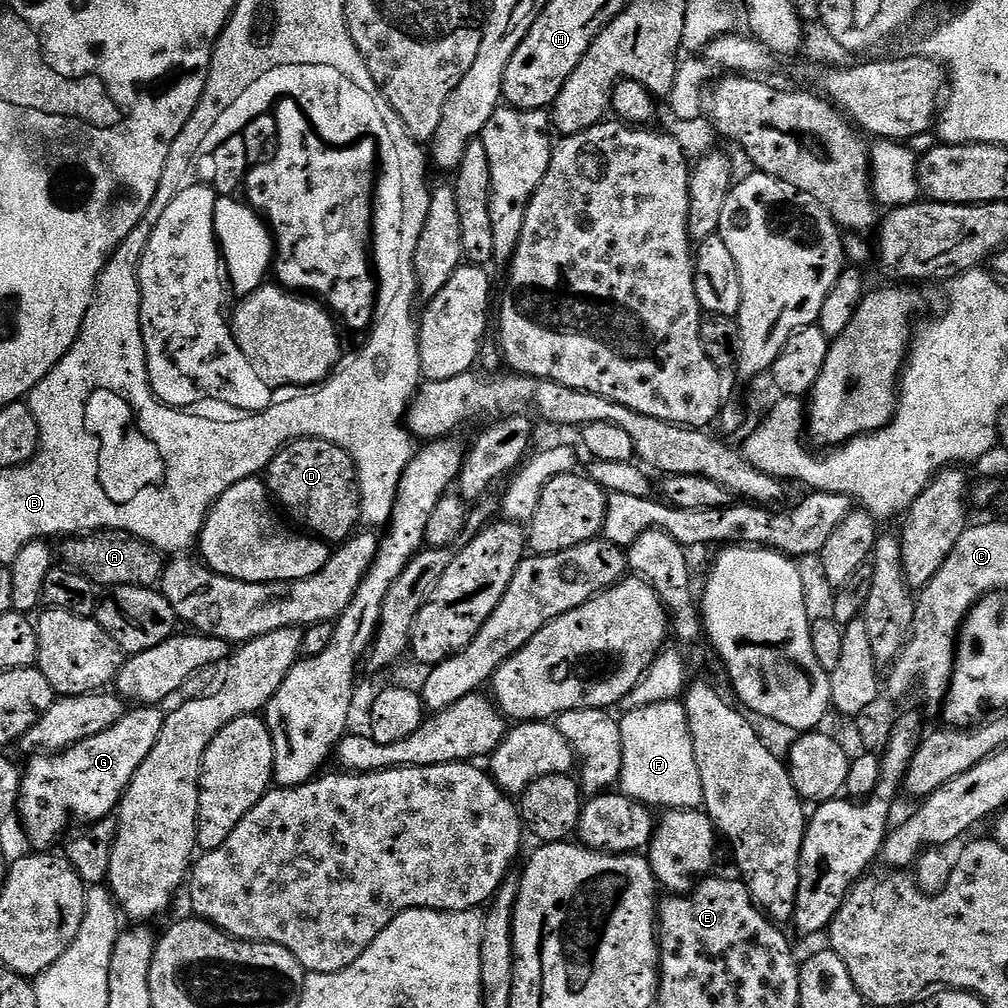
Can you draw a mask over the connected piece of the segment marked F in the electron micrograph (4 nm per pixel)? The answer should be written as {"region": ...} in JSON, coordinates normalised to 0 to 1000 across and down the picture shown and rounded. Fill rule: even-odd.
{"region":[[[662,694],[620,707],[615,714],[617,764],[613,779],[616,789],[647,802],[693,803],[698,796],[696,774],[688,752],[683,709],[676,695]]]}

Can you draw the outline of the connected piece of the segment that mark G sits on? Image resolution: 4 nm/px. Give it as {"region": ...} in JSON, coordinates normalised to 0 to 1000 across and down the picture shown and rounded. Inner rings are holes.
{"region":[[[155,700],[132,702],[135,702],[132,706],[131,703],[124,705],[123,711],[116,718],[101,724],[101,728],[93,728],[93,732],[85,732],[63,746],[36,748],[29,753],[32,755],[29,756],[28,763],[23,763],[20,771],[18,809],[33,842],[51,842],[48,840],[60,828],[64,828],[63,820],[70,815],[71,810],[75,813],[83,813],[82,815],[94,815],[103,813],[118,803],[119,793],[123,790],[127,777],[133,772],[137,760],[141,760],[141,756],[145,756],[145,748],[153,744],[155,730],[161,724],[164,712],[164,707]]]}

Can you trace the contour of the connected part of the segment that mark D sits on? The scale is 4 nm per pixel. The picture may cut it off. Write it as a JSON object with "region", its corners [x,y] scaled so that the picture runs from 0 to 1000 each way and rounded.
{"region":[[[305,435],[290,438],[266,460],[264,479],[271,497],[279,505],[282,503],[299,520],[295,520],[299,525],[326,541],[340,540],[354,527],[353,520],[358,519],[353,463],[333,440]]]}

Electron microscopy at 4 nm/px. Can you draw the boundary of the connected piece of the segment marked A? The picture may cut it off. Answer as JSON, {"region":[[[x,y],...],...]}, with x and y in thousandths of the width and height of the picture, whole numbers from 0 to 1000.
{"region":[[[88,528],[81,532],[68,532],[58,544],[64,561],[72,567],[79,568],[96,581],[104,584],[117,581],[137,581],[138,583],[150,583],[158,580],[163,572],[165,563],[164,549],[144,536],[131,532],[128,528]]]}

